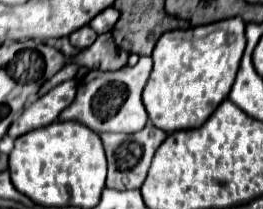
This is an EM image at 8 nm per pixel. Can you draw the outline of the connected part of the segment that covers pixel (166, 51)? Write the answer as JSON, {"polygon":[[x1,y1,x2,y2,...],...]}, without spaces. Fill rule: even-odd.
{"polygon":[[241,17,223,19,187,31,163,33,153,51,153,71,143,91,149,121,167,131,201,127,229,95,245,49,245,23]]}

